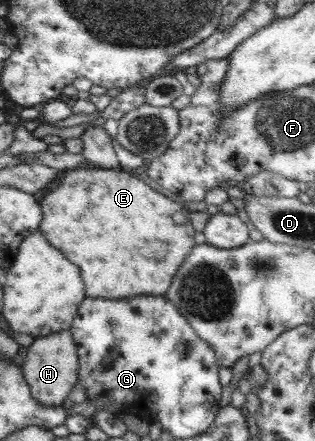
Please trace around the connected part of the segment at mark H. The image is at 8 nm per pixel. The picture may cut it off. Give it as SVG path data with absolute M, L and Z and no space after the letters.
M69 330L35 337L27 348L21 372L30 387L31 394L43 406L62 407L73 386L78 380L79 355L76 350L73 334Z

